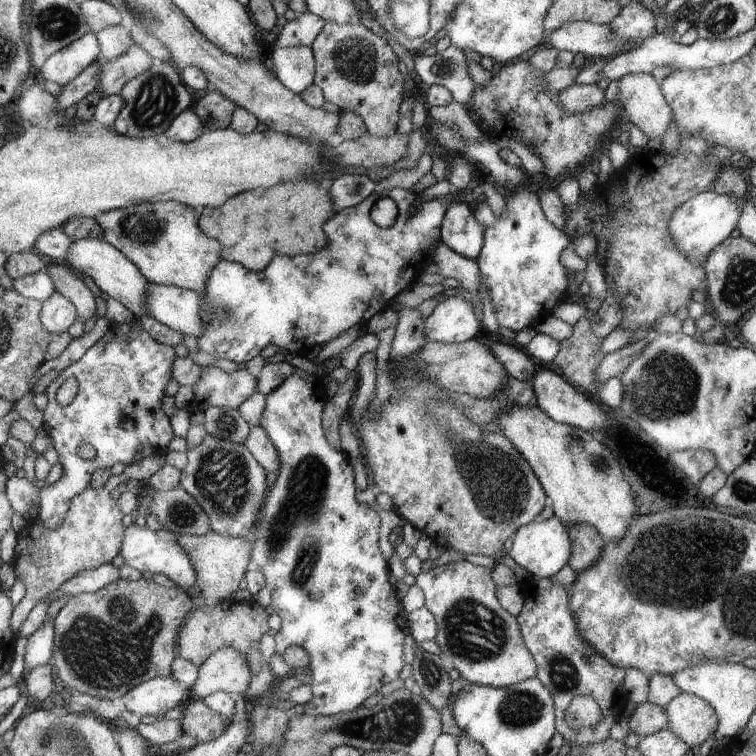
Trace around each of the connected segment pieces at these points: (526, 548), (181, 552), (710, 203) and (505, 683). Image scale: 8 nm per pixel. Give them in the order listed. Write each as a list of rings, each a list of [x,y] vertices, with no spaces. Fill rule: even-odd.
[[[553,516],[542,522],[532,521],[525,524],[515,532],[512,540],[512,548],[504,553],[512,557],[512,560],[539,579],[552,578],[558,574],[571,558],[573,542],[569,536],[568,528],[563,521]]]
[[[136,524],[127,528],[126,536],[123,542],[123,550],[120,556],[124,562],[140,572],[162,573],[168,576],[176,586],[188,590],[196,584],[196,573],[186,551],[177,543],[177,536],[163,528],[157,532],[151,531],[147,526],[138,527]]]
[[[712,189],[688,199],[671,216],[668,230],[674,237],[675,247],[684,253],[689,261],[703,267],[711,251],[724,240],[730,238],[732,231],[737,228],[740,215],[742,215],[743,208],[749,199],[748,196],[740,199],[739,197],[719,194]]]
[[[450,561],[447,564],[420,573],[415,583],[422,589],[425,606],[435,616],[439,631],[436,642],[443,650],[442,655],[452,656],[454,675],[462,676],[475,685],[504,688],[537,676],[537,664],[526,648],[518,618],[502,608],[496,596],[497,584],[493,568],[474,565],[468,561]]]

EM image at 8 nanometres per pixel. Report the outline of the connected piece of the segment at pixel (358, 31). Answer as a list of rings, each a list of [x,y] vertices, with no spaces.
[[[325,21],[310,47],[315,58],[314,83],[322,89],[325,100],[336,104],[340,111],[354,111],[361,116],[366,124],[367,134],[371,137],[395,135],[399,128],[398,108],[402,108],[406,82],[398,70],[398,56],[392,52],[386,39],[382,40],[364,25],[339,25]]]

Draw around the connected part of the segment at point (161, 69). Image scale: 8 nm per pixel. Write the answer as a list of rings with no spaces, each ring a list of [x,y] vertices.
[[[155,61],[146,72],[132,79],[121,91],[120,95],[125,98],[125,107],[113,124],[114,130],[127,137],[139,139],[166,132],[181,112],[193,106],[192,96],[182,81],[178,70],[170,68],[170,62]]]

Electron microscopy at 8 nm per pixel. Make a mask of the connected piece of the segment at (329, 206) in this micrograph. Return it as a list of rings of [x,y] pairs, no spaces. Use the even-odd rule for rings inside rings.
[[[315,181],[280,183],[267,189],[258,188],[240,193],[228,199],[218,208],[206,207],[199,211],[199,228],[208,236],[216,239],[223,246],[222,258],[251,269],[263,271],[271,260],[278,255],[307,255],[318,252],[328,244],[324,224],[335,214],[328,184]]]

